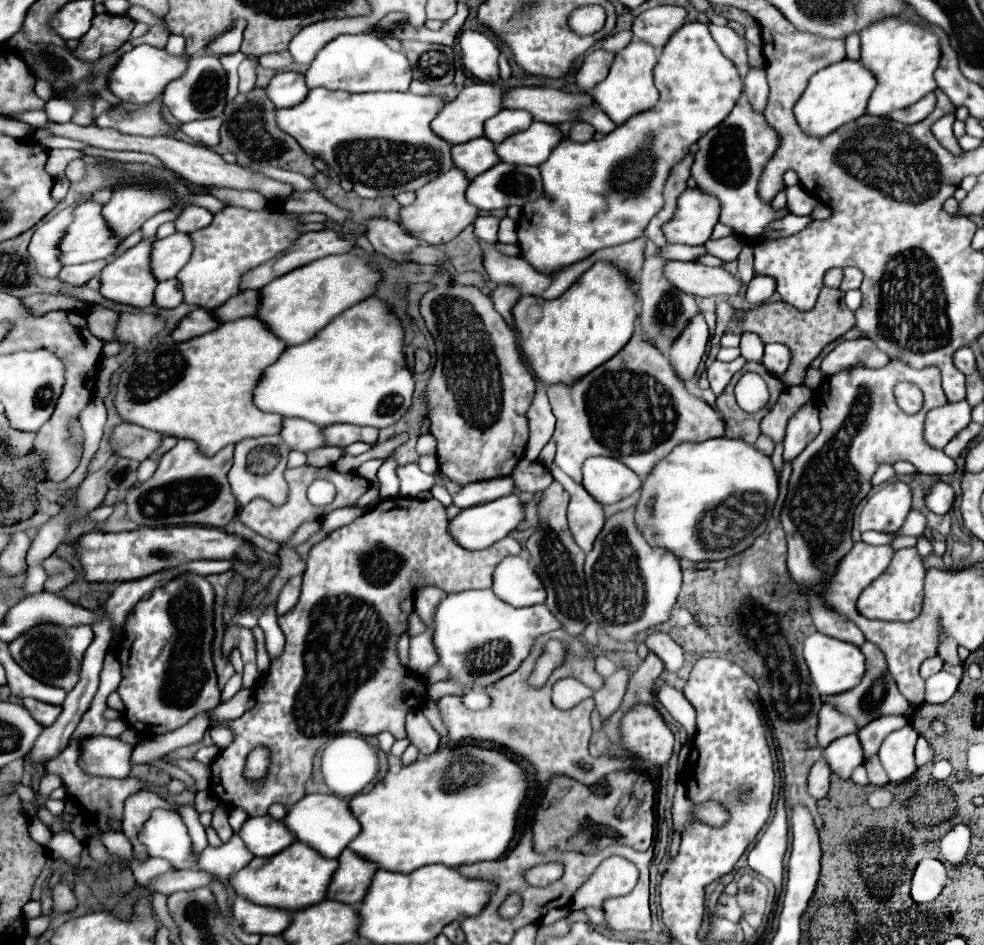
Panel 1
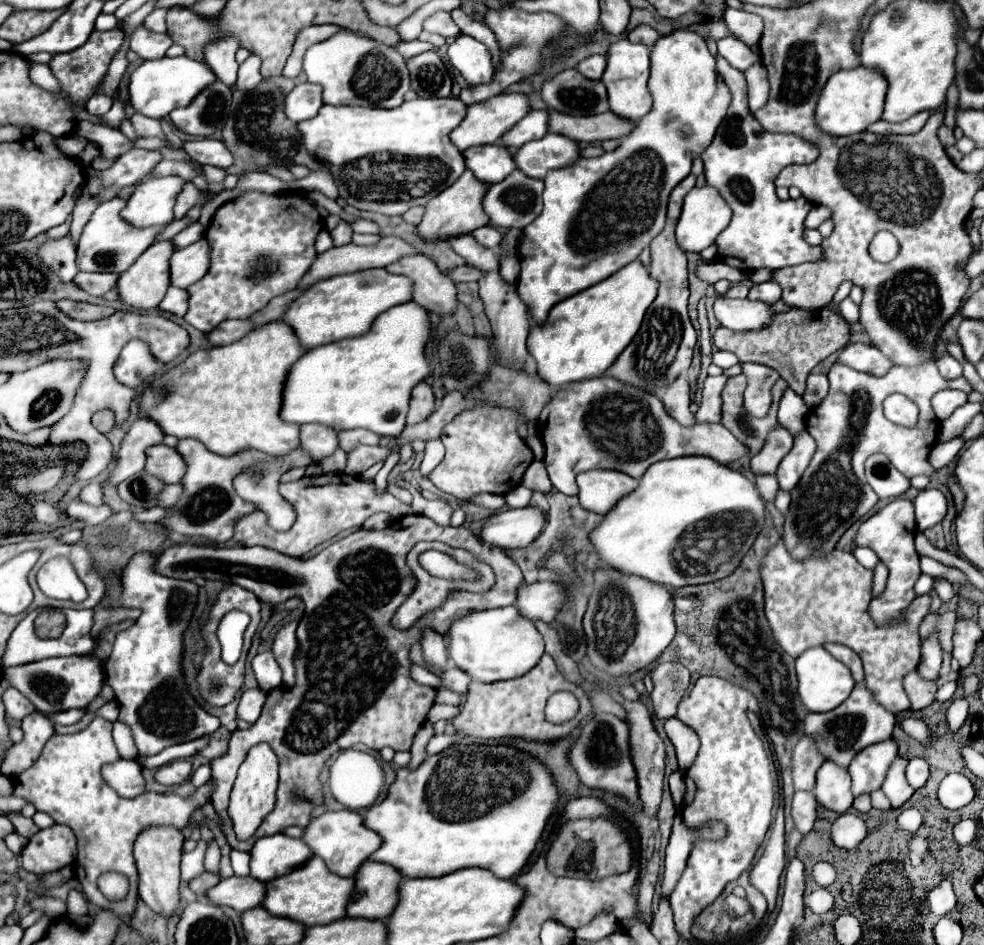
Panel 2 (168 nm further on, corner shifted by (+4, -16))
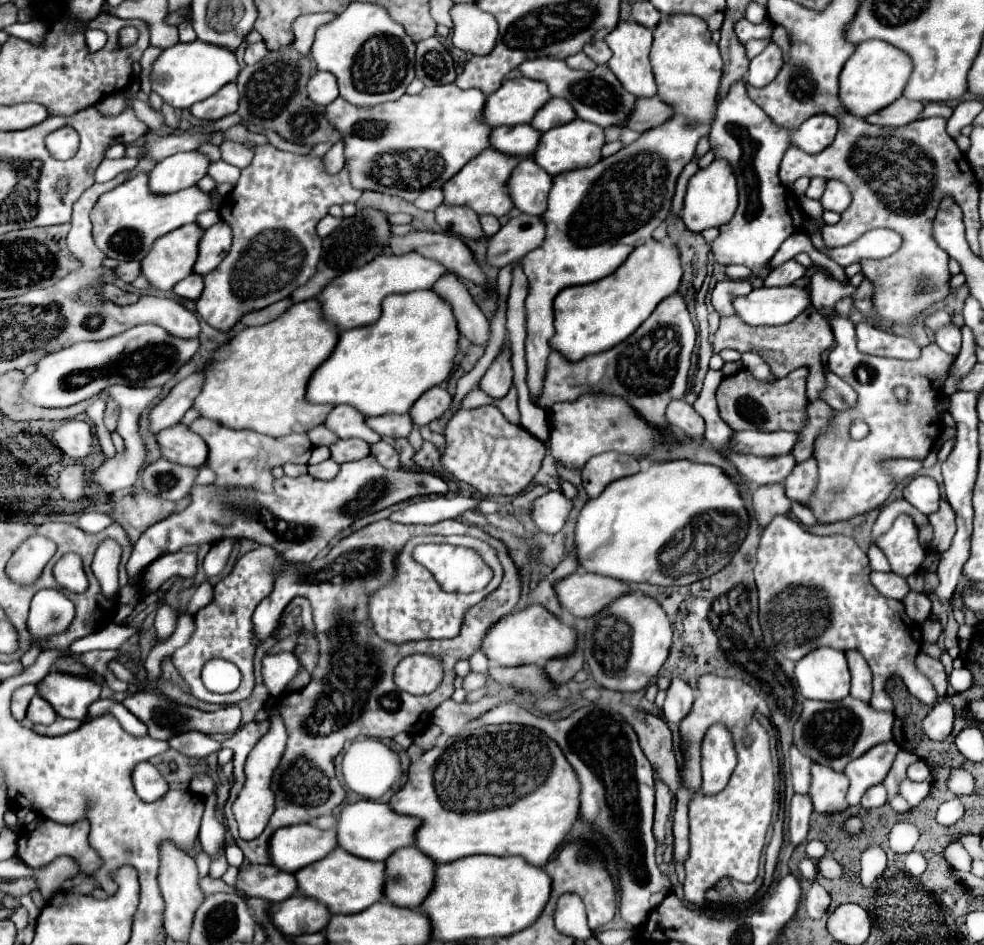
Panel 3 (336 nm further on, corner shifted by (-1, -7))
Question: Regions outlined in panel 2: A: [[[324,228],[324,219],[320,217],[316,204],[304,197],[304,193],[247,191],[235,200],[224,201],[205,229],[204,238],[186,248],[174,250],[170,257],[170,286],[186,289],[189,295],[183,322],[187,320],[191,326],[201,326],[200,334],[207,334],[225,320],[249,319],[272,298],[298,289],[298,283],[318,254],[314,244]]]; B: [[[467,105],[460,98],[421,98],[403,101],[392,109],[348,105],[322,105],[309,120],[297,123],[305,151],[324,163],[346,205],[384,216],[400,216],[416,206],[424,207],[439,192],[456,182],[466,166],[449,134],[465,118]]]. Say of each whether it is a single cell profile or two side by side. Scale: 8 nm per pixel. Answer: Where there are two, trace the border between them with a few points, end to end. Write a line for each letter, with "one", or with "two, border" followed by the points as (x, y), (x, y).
A: two, border (203, 239), (207, 242), (209, 249), (208, 267), (204, 275), (185, 288)
B: one

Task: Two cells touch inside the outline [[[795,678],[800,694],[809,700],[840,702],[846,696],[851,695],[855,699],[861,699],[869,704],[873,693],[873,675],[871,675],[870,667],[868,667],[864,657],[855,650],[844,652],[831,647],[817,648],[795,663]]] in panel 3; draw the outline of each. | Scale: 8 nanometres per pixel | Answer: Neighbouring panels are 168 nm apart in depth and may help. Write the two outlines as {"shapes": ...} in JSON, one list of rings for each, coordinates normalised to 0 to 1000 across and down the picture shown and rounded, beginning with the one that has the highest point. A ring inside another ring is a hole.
{"shapes":[[[[833,685],[808,702],[813,734],[822,741],[854,743],[865,731],[865,713],[858,689]]],[[[862,688],[859,693],[865,713],[864,735],[883,745],[887,733],[887,714],[884,706],[872,689]]]]}

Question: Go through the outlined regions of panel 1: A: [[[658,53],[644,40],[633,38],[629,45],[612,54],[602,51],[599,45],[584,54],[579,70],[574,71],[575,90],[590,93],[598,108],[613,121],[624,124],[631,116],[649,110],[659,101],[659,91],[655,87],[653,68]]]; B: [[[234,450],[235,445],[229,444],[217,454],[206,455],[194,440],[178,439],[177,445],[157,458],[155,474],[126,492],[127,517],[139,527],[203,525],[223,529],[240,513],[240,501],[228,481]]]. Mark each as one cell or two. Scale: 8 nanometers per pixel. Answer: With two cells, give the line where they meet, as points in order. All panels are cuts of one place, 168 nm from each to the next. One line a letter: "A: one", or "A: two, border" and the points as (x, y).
A: two, border (615, 54), (606, 76), (591, 93)
B: one

